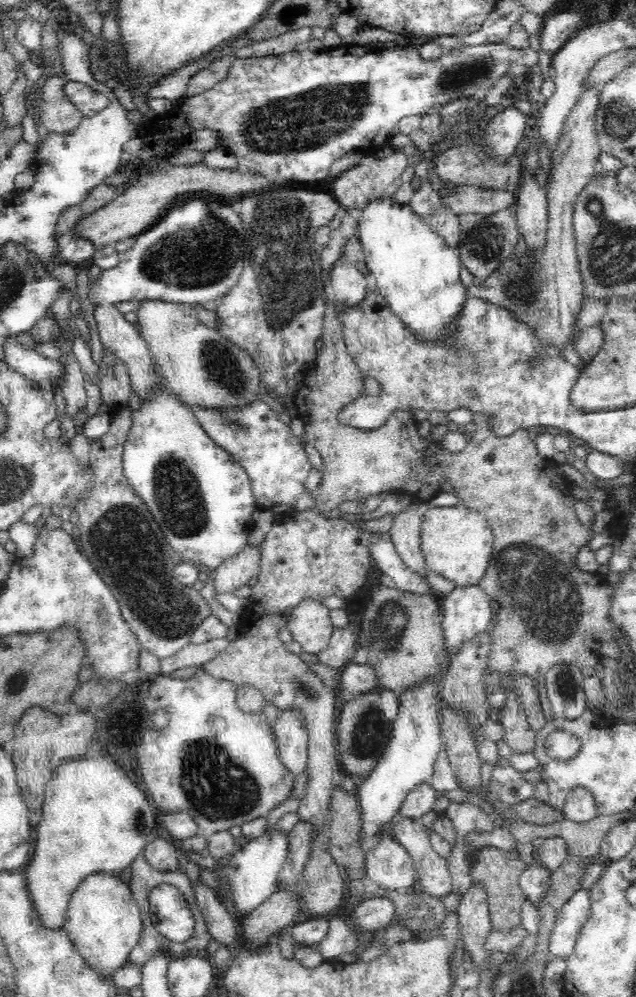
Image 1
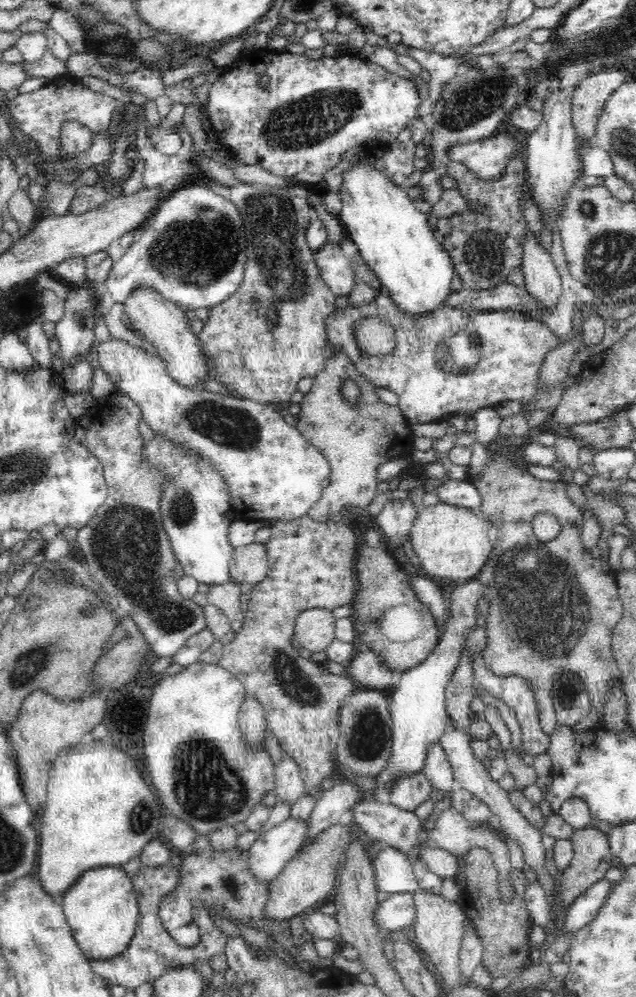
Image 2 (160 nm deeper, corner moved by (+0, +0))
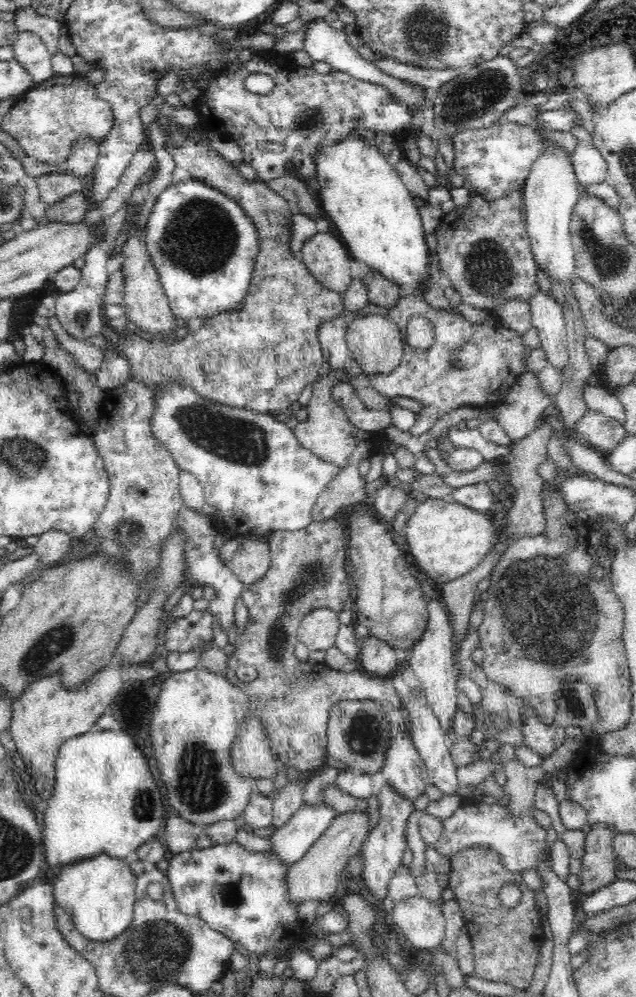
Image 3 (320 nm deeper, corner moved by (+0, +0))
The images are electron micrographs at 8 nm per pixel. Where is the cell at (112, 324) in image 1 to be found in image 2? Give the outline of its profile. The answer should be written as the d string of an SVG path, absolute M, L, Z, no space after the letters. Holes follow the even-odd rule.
M111 335L97 346L97 352L98 364L108 374L114 388L136 402L142 410L142 418L156 434L181 442L187 450L203 458L208 456L208 459L212 459L219 466L225 480L231 486L237 518L254 522L262 520L292 522L293 519L308 515L308 511L319 501L324 491L322 482L331 476L330 463L304 439L296 427L284 421L275 406L209 391L192 392L192 389L176 384L172 377L168 376L160 356L150 355L136 344L132 346Z

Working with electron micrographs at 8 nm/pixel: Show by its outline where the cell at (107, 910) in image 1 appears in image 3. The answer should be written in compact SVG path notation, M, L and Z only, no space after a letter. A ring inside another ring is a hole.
M99 854L62 868L52 889L56 903L72 918L75 928L90 942L114 941L131 925L136 904L137 876L124 860Z

